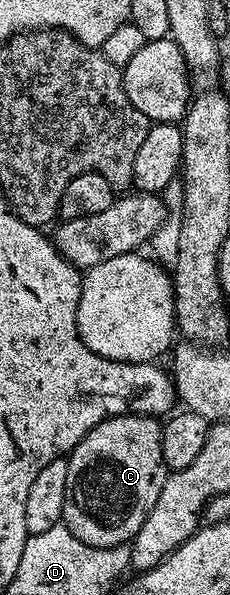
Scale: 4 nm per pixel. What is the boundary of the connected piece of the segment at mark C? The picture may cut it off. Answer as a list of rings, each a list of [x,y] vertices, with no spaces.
[[[119,415],[110,417],[78,445],[68,452],[66,458],[66,501],[64,502],[63,526],[78,537],[78,541],[86,541],[86,545],[95,547],[123,547],[131,544],[132,539],[142,529],[142,521],[154,509],[154,501],[158,501],[158,493],[162,493],[162,485],[170,474],[168,466],[162,457],[162,433],[164,432],[161,420],[150,415]]]

